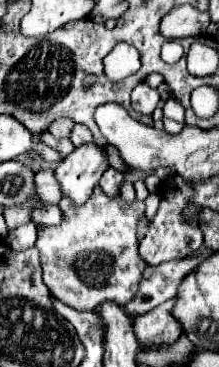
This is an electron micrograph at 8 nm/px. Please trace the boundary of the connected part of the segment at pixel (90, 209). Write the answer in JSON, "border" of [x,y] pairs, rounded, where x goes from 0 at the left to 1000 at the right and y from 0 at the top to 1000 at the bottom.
{"border":[[[443,504],[379,559],[333,559],[315,537],[269,548],[288,602],[251,619],[169,619],[169,673],[187,689],[196,766],[233,804],[333,842],[443,842],[470,820],[580,831],[635,793],[635,755],[662,711],[635,700],[626,597],[662,580],[653,548],[571,553],[553,531],[489,537]]]}

